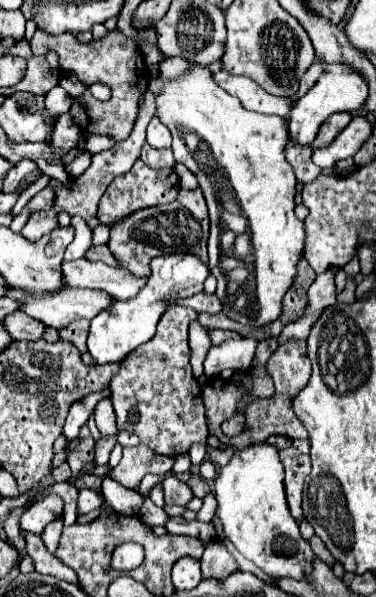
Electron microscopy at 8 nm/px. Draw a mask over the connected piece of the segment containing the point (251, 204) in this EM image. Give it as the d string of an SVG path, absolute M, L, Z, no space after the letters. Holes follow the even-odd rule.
M189 65L189 69L183 73L183 77L177 79L167 79L163 81L163 87L159 91L159 95L155 97L157 103L157 117L161 119L163 125L169 127L171 135L173 135L173 155L177 163L183 163L199 181L207 207L209 207L209 217L211 217L211 233L209 233L209 273L217 279L217 291L215 295L221 299L223 303L223 313L227 317L231 317L233 321L247 325L247 327L265 327L269 323L273 323L273 319L277 319L281 315L281 299L287 293L289 285L293 283L295 275L297 275L297 263L303 257L303 249L305 249L305 229L303 229L303 221L299 221L295 217L295 173L293 167L285 161L285 143L287 143L287 121L283 117L277 115L261 115L255 111L247 111L245 107L241 107L239 99L225 93L213 79L213 73L209 71L209 67L203 65ZM185 133L195 133L199 143L195 145L195 149L187 147L185 141ZM215 167L221 167L221 173L227 175L231 189L235 191L235 199L243 209L243 215L247 217L247 227L249 227L249 235L251 235L251 247L253 247L253 279L255 283L245 287L241 285L237 291L229 291L229 281L227 275L221 269L221 241L219 241L219 195L217 195L217 187L215 183L209 179L209 173L215 173Z

